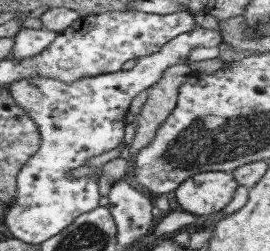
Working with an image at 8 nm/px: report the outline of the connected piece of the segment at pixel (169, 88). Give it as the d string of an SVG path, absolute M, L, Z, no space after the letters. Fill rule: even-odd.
M176 64L167 68L160 81L147 89L148 98L141 107L135 135L130 145L131 156L137 156L142 148L152 142L159 126L167 120L177 103L179 89L189 80L192 69L186 64Z

